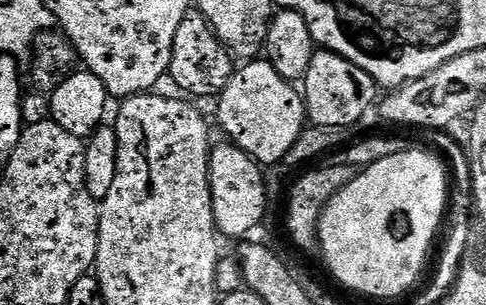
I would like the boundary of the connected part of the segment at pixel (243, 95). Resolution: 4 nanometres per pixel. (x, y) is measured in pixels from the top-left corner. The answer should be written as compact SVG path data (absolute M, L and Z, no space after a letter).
M266 62L247 63L239 72L232 74L227 80L227 86L219 92L219 127L248 155L259 163L282 164L285 153L293 149L293 145L305 130L305 115L297 106L297 99L287 92L284 80L278 78Z

